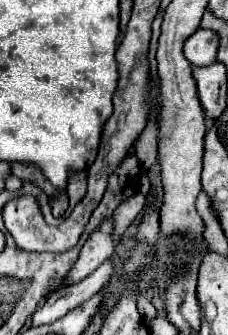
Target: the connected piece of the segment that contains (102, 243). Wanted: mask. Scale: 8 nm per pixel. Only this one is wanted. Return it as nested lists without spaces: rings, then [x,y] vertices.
[[[106,219],[84,243],[78,261],[74,263],[72,271],[68,273],[68,285],[88,277],[96,267],[100,267],[110,255],[114,253],[114,239],[112,239],[112,219]]]

